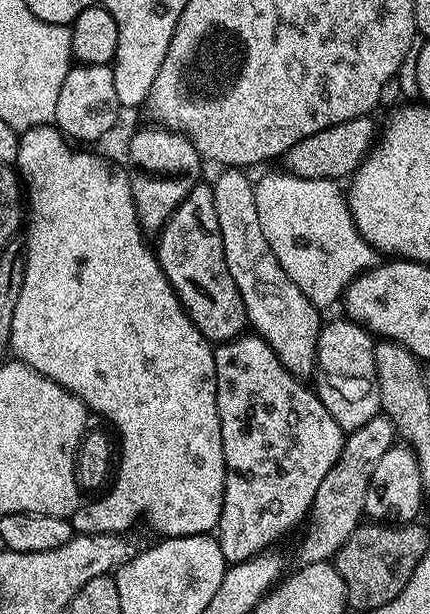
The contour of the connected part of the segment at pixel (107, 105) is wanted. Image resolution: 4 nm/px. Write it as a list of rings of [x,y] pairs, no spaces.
[[[75,64],[68,71],[56,99],[53,124],[58,132],[78,141],[100,140],[118,121],[118,88],[120,82],[110,65]]]

